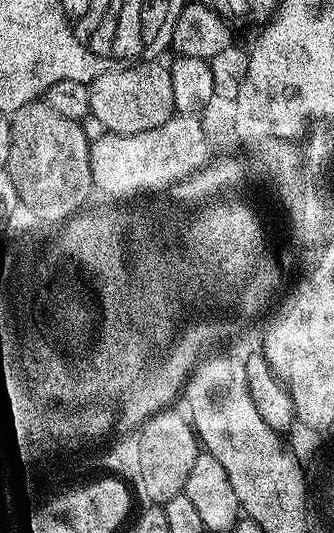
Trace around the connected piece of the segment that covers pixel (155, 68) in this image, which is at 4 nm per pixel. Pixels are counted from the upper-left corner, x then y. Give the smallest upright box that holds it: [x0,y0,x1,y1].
[89,62,176,134]

